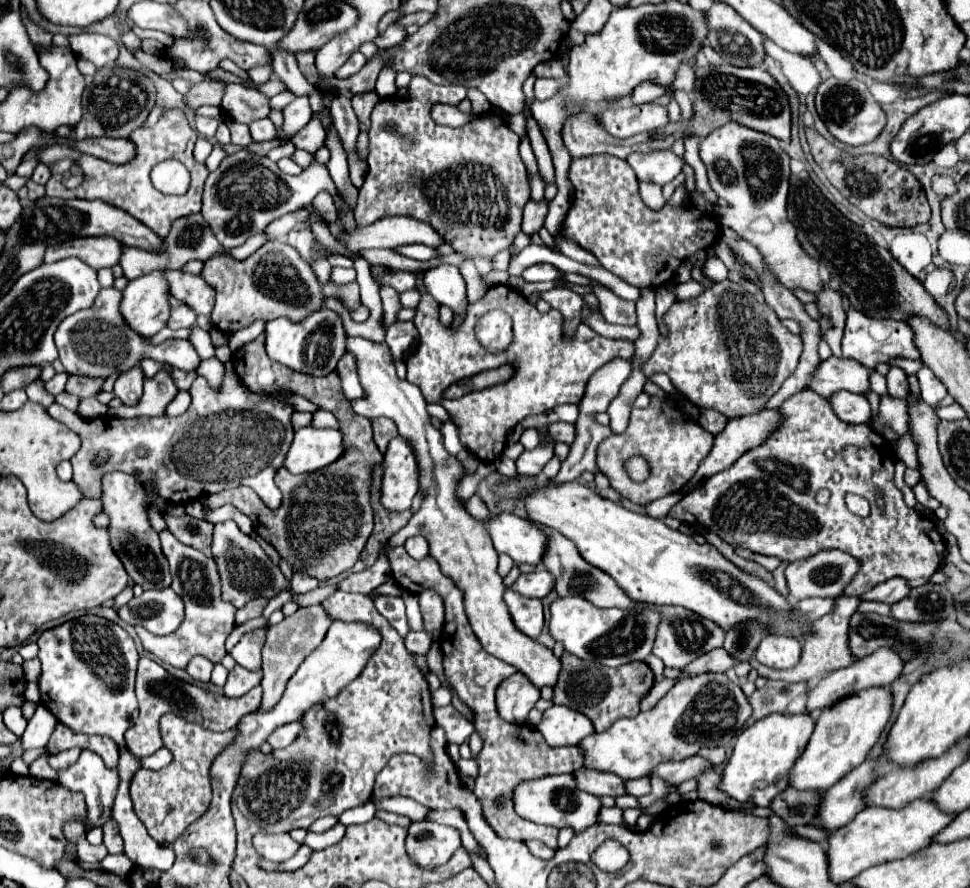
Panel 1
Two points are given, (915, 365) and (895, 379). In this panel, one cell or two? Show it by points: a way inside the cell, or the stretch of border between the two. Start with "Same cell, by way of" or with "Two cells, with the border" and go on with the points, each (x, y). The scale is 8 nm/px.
Two cells, with the border (891, 367), (901, 368), (907, 374)

